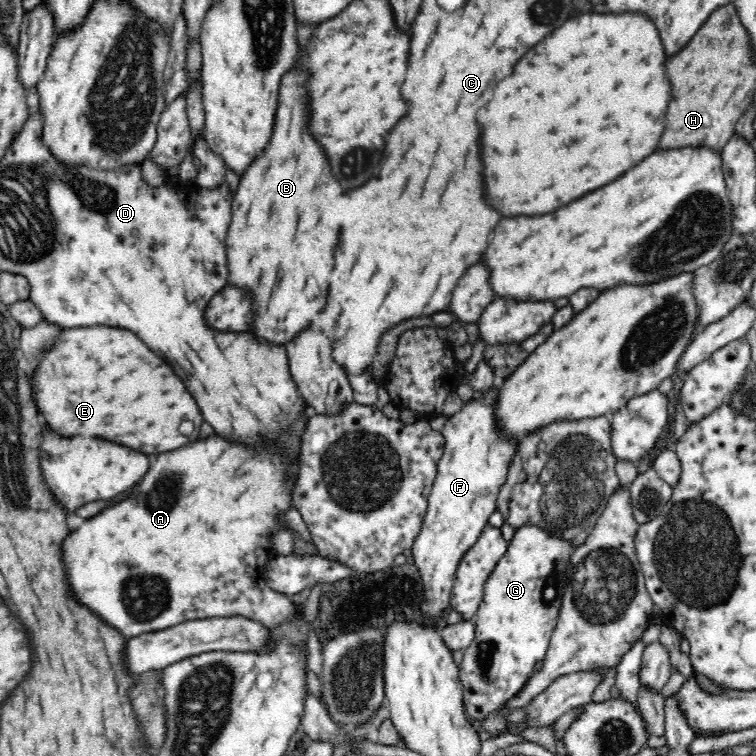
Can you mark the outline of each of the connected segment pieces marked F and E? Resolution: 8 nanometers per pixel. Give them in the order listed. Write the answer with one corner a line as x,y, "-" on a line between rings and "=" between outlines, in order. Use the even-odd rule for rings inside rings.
501,381
488,392
478,393
463,403
460,412
450,415
441,430
445,438
444,452
428,497
424,522
411,548
424,584
420,612
426,620
432,620
431,624
436,624
436,618
448,608
462,556
476,544
482,530
489,524
490,514
497,509
497,496
506,482
508,467
518,446
515,440
505,440
504,433
498,429
500,423
496,423
=
71,328
59,332
56,344
39,356
38,368
32,374
34,402
48,422
48,426
60,436
104,436
124,446
130,446
144,454
160,454
176,450
178,446
196,440
200,434
200,408
186,392
180,378
170,366
158,358
144,342
130,330
120,328
-
184,420
194,422
194,434
182,436
180,424

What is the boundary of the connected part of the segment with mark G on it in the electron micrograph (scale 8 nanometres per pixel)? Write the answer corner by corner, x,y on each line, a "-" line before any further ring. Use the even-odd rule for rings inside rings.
524,524
515,530
504,556
492,570
485,584
483,601
475,614
475,638
464,650
459,667
459,679
463,686
463,704
466,717
483,720
506,707
528,684
536,664
546,657
552,633
555,632
564,587
571,575
570,556
575,544
552,536
538,524

